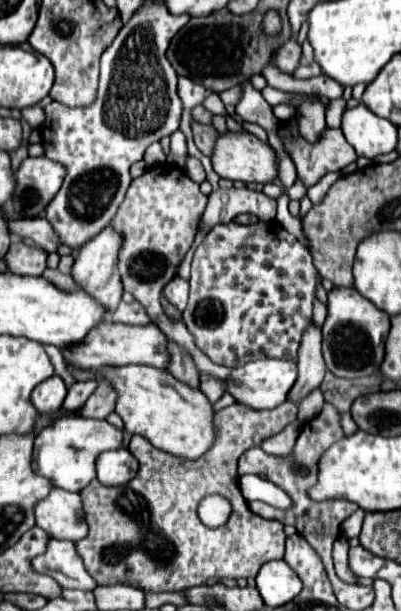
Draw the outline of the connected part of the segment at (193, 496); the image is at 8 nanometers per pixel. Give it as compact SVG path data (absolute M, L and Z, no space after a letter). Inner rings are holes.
M283 402L273 410L255 410L243 404L227 406L215 412L215 442L207 454L199 460L187 460L173 454L167 454L159 448L153 448L143 436L131 438L131 454L139 454L139 472L125 486L109 488L93 480L85 486L81 494L83 516L89 526L89 534L83 540L75 542L77 554L83 558L83 564L91 578L99 586L107 584L131 584L135 588L143 588L145 592L179 592L189 586L207 584L209 578L255 578L259 568L275 558L283 558L285 554L285 532L283 524L275 520L265 520L259 514L253 514L239 490L239 474L237 460L239 456L259 446L265 438L281 432L287 424L297 420L297 406L291 402ZM219 494L231 502L231 516L219 528L209 528L199 520L197 506L205 496Z

